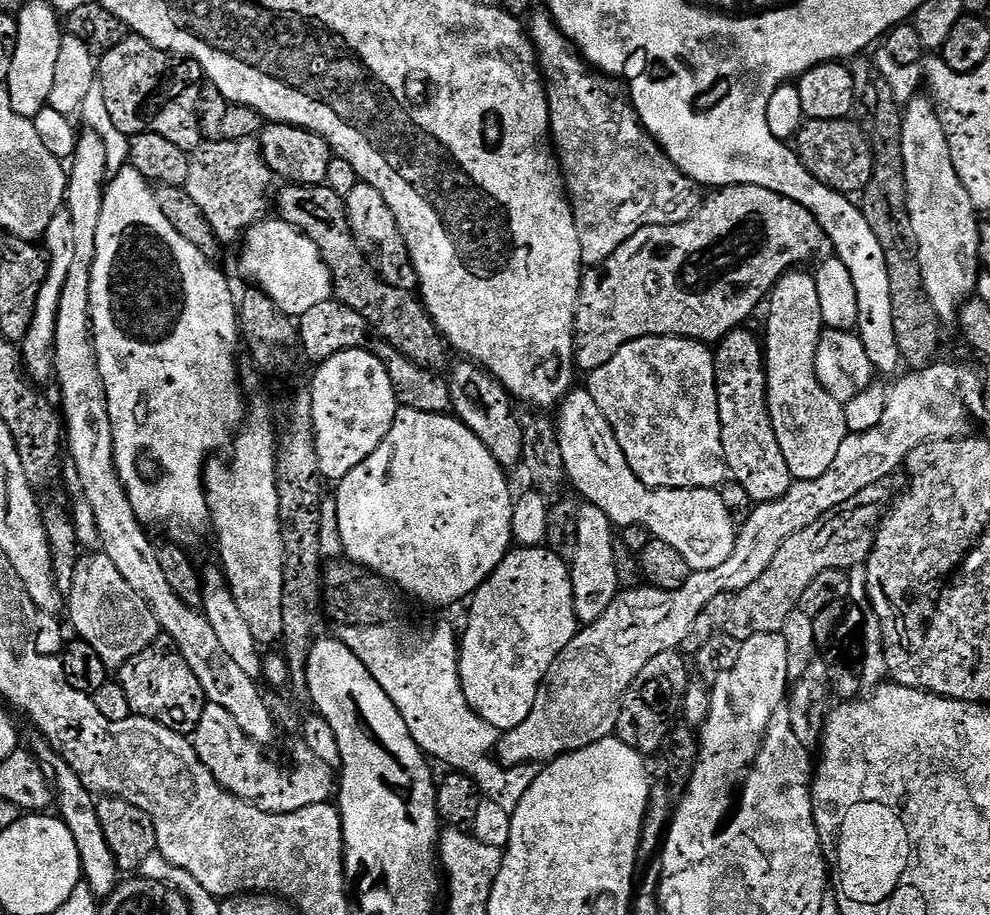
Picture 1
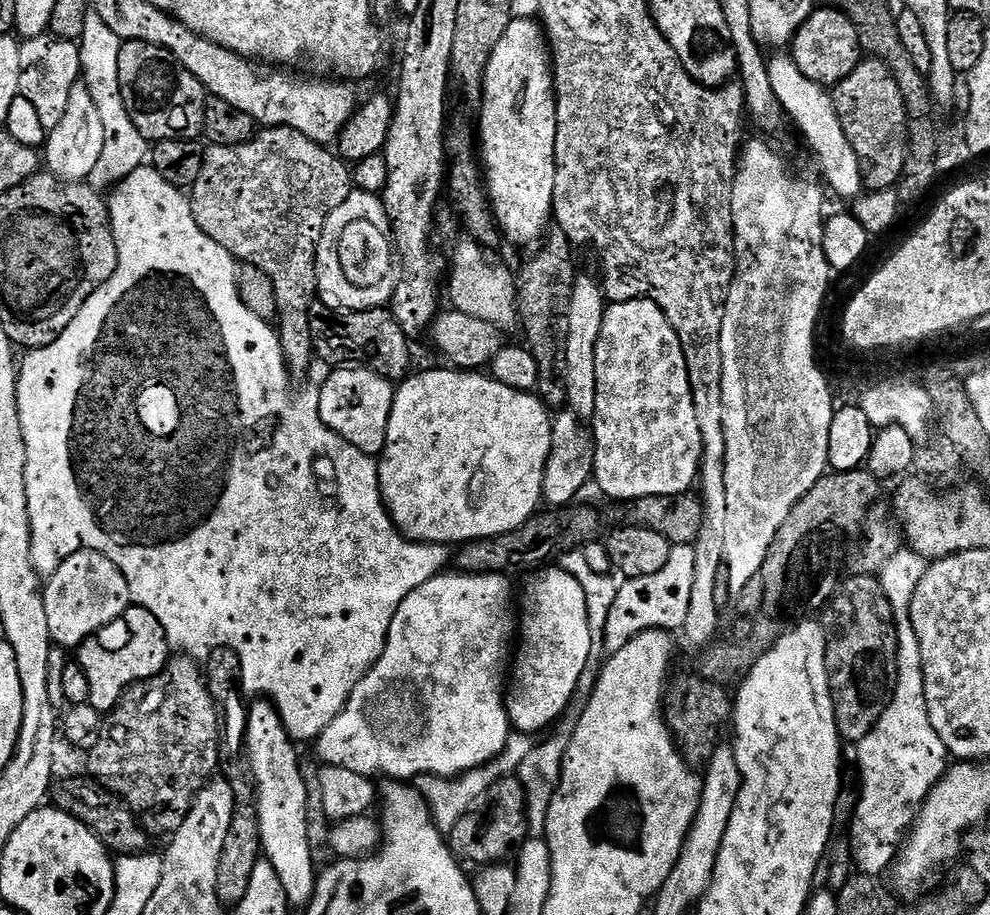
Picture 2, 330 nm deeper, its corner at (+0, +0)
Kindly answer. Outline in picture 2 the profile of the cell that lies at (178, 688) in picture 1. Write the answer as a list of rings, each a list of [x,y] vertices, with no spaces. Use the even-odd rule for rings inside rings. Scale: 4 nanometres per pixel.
[[[129,606],[114,622],[86,638],[78,649],[78,663],[88,683],[88,703],[107,714],[124,698],[124,693],[143,680],[163,672],[170,659],[170,641],[162,622],[150,610]]]

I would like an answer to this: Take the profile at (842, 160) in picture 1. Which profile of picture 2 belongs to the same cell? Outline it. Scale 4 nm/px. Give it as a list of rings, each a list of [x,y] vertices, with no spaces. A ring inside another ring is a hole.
[[[861,59],[860,65],[841,84],[835,85],[834,98],[837,114],[843,119],[844,132],[860,160],[863,187],[873,192],[886,191],[887,188],[895,189],[908,160],[910,129],[910,119],[903,102],[903,96],[899,92],[898,82],[895,80],[895,74],[881,59]]]

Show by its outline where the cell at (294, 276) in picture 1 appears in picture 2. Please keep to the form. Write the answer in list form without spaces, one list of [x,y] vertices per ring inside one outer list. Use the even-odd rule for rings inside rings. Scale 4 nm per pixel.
[[[354,190],[346,202],[330,214],[322,230],[316,251],[316,290],[318,300],[328,308],[344,312],[365,312],[371,308],[385,307],[396,293],[398,283],[398,253],[394,247],[392,225],[384,201],[379,195]]]

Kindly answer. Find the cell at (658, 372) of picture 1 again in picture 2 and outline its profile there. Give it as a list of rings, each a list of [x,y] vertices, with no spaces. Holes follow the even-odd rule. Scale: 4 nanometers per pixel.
[[[618,300],[609,303],[604,310],[602,330],[598,334],[596,347],[596,415],[590,421],[590,432],[594,437],[594,484],[597,484],[612,500],[631,502],[651,496],[677,496],[689,491],[697,483],[700,471],[700,458],[704,455],[699,418],[696,416],[696,399],[692,397],[692,383],[688,377],[688,367],[684,357],[684,343],[666,314],[654,301]]]

